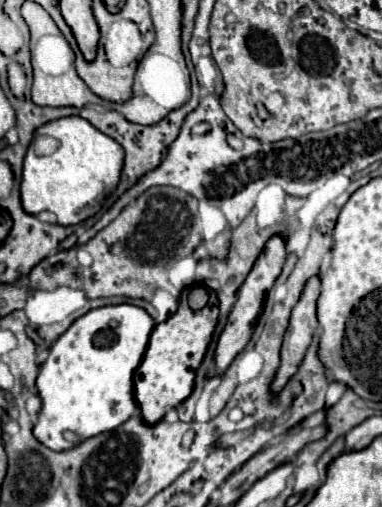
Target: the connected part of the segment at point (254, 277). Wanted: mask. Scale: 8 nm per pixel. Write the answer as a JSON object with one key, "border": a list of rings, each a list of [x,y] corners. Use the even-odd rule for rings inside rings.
{"border":[[[271,237],[263,249],[263,253],[259,255],[259,259],[255,261],[255,269],[247,275],[247,281],[243,281],[241,289],[239,289],[239,297],[229,313],[229,319],[227,319],[227,325],[217,341],[217,349],[215,349],[215,375],[223,375],[229,365],[233,363],[233,359],[239,355],[239,351],[245,349],[245,345],[249,343],[251,339],[251,333],[255,329],[255,323],[257,323],[257,317],[263,309],[263,301],[265,301],[265,295],[267,291],[273,287],[275,279],[279,277],[281,273],[281,267],[285,263],[285,241],[281,237]]]}

